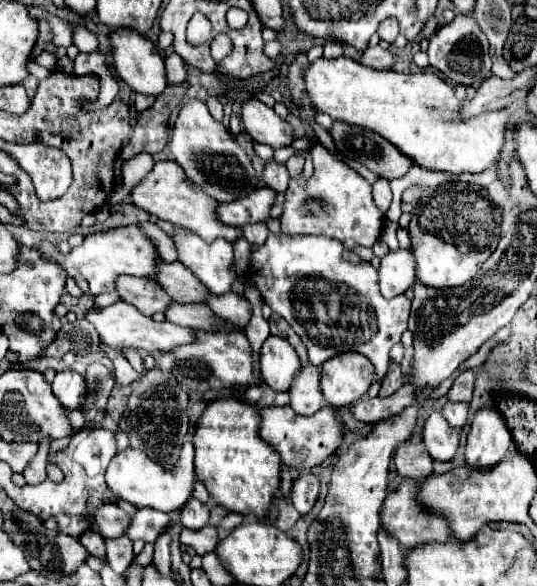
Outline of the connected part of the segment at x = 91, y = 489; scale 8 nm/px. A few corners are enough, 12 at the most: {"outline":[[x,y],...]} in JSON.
{"outline":[[90,427],[48,461],[62,483],[18,487],[18,505],[72,537],[118,499],[104,481],[114,433]]}

